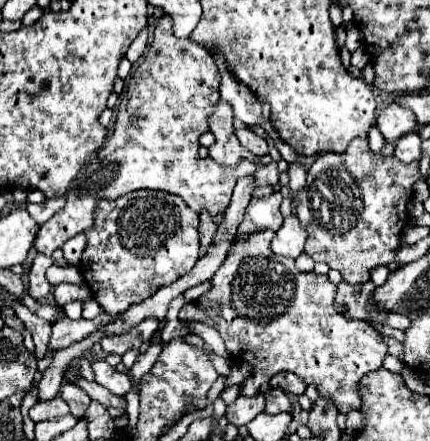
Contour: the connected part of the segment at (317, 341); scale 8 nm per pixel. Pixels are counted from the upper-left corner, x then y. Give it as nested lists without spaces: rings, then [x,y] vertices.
[[[259,230],[247,234],[245,238],[237,238],[221,264],[221,268],[213,276],[213,288],[203,296],[203,300],[215,300],[223,306],[221,314],[215,316],[217,330],[233,356],[233,360],[247,362],[253,368],[253,374],[241,384],[241,394],[255,396],[261,384],[267,384],[277,372],[291,370],[305,384],[313,384],[323,398],[331,400],[341,414],[361,408],[359,398],[359,380],[371,372],[381,368],[383,358],[387,354],[387,346],[381,340],[381,334],[375,332],[363,320],[347,320],[337,314],[333,308],[333,298],[337,286],[329,282],[329,276],[317,276],[315,272],[297,272],[295,260],[285,256],[275,256],[271,252],[271,238],[275,232]]]

